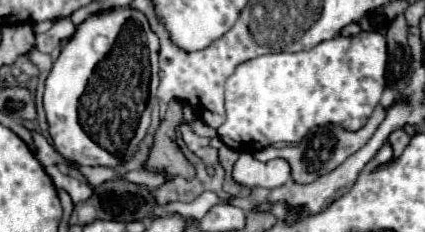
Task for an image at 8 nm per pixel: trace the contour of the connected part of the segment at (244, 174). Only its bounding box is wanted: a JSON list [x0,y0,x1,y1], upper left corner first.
[234,153,290,187]

